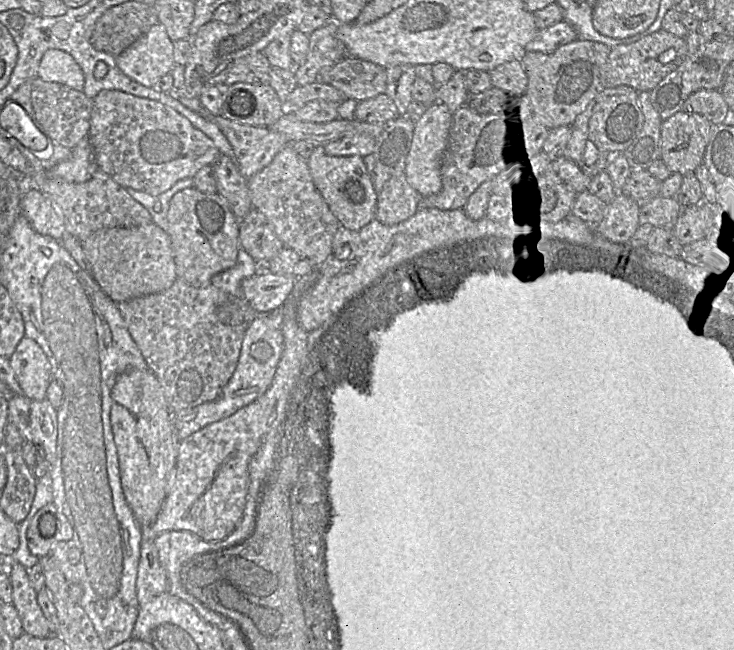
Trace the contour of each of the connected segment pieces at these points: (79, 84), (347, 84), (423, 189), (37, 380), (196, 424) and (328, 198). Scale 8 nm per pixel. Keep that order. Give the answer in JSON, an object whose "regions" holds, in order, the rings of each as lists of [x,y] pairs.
{"regions":[[[[59,49],[44,52],[36,77],[47,82],[64,84],[78,91],[84,88],[82,69],[70,54]]],[[[352,56],[320,69],[318,83],[326,83],[344,93],[347,99],[357,102],[383,94],[386,90],[386,68]]],[[[440,102],[427,107],[421,117],[415,119],[413,138],[405,160],[404,174],[408,183],[421,199],[439,192],[442,188],[441,161],[448,143],[452,112]]],[[[24,336],[9,362],[21,393],[33,400],[45,399],[52,380],[52,367],[43,349],[34,340]]],[[[281,308],[271,313],[258,313],[247,326],[235,369],[220,395],[209,402],[181,411],[172,411],[177,438],[183,440],[203,427],[235,413],[262,396],[271,385],[284,348]]],[[[318,144],[308,159],[308,167],[317,190],[341,225],[356,231],[375,218],[377,193],[363,157],[330,156],[326,154],[323,144]]]]}

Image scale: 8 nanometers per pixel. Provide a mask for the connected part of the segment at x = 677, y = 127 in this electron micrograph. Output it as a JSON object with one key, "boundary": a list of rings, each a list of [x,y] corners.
{"boundary":[[[677,112],[661,126],[661,157],[671,173],[694,173],[703,163],[713,125],[705,118]]]}

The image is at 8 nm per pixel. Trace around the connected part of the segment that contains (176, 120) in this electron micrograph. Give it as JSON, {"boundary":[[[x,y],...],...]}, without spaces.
{"boundary":[[[101,90],[92,98],[87,134],[96,169],[124,188],[157,196],[177,181],[193,178],[205,165],[213,165],[221,156],[214,142],[175,109],[159,101],[134,96],[119,90]]]}

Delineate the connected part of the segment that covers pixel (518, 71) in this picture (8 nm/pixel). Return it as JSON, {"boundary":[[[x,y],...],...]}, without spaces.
{"boundary":[[[519,59],[505,62],[489,72],[491,86],[506,92],[510,97],[523,96],[527,76]]]}

